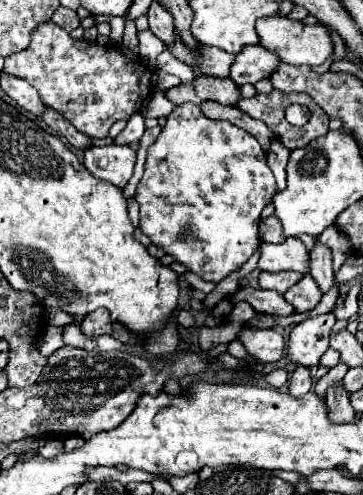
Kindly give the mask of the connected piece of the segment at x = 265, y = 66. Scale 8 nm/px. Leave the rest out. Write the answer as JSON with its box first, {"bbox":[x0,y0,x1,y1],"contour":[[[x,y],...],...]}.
{"bbox":[230,46,280,86],"contour":[[[246,46],[238,56],[230,70],[230,80],[238,86],[256,84],[262,78],[268,78],[276,66],[280,66],[280,58],[274,56],[264,46]]]}

